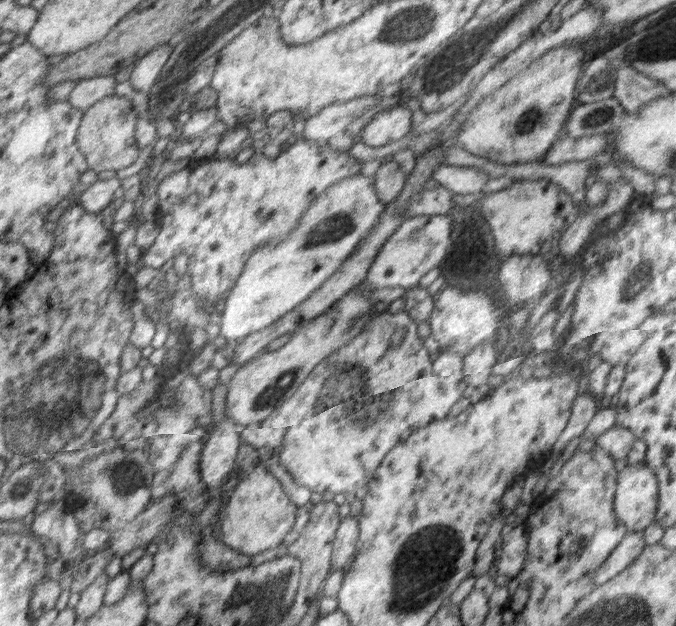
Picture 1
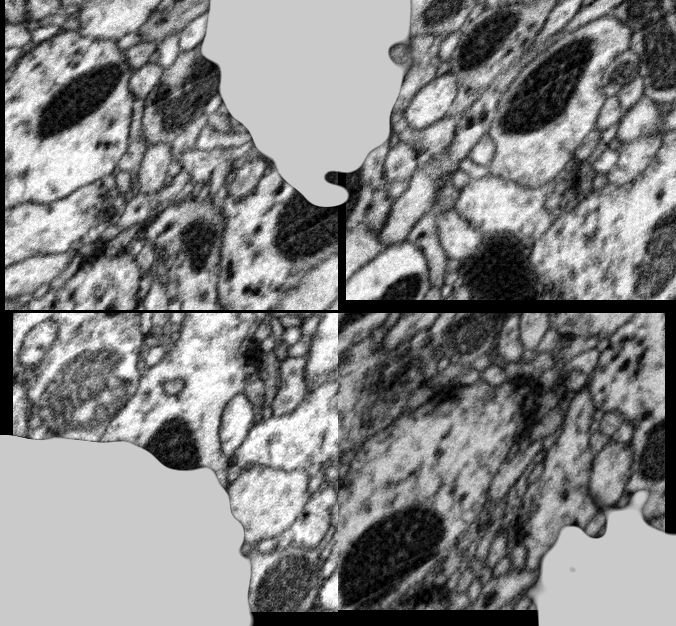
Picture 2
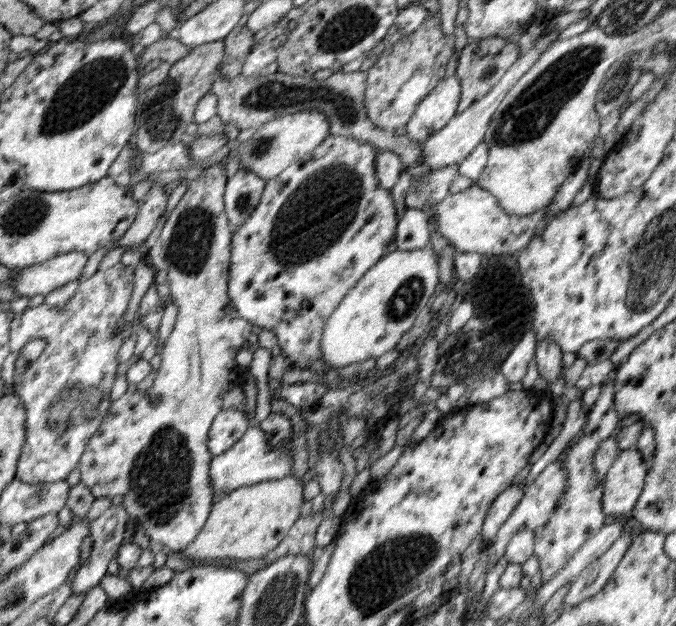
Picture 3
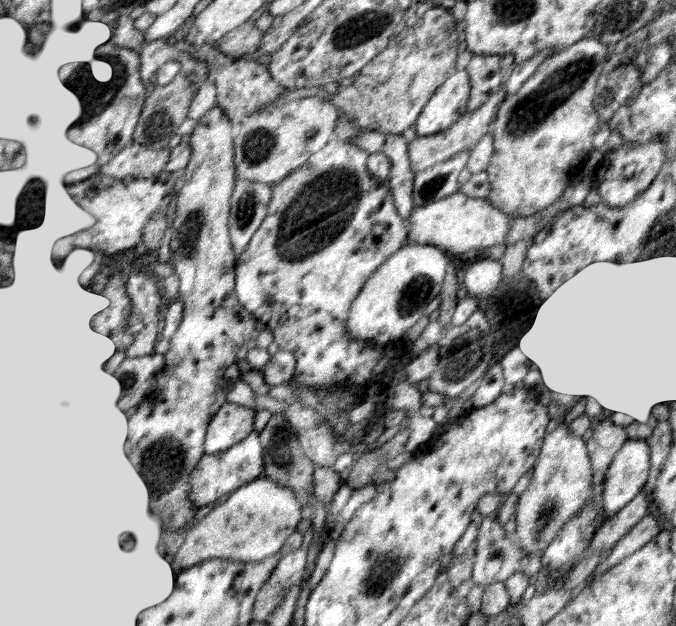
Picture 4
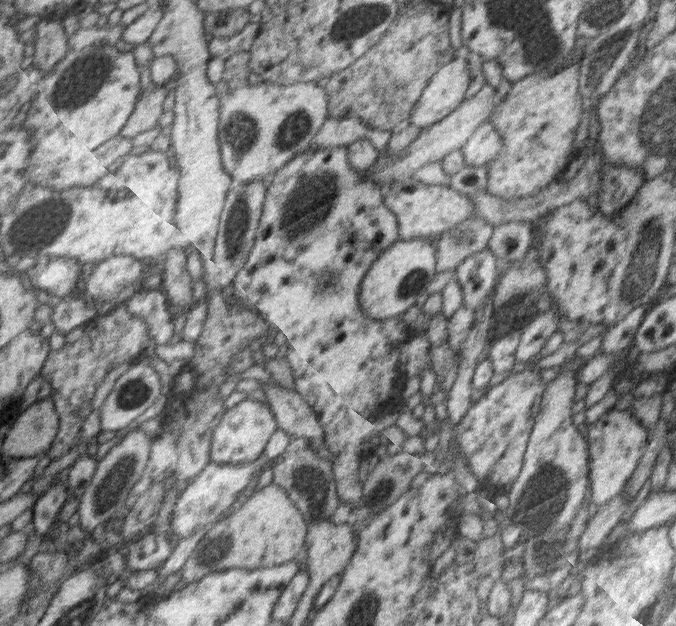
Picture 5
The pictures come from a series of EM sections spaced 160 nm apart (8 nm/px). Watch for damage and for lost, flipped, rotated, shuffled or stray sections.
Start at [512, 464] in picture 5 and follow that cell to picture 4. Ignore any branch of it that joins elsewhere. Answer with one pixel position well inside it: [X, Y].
[415, 520]

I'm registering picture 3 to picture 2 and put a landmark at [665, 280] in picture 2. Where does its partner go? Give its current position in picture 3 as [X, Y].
[657, 293]

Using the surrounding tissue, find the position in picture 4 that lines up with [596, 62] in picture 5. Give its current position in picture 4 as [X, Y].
[607, 72]

